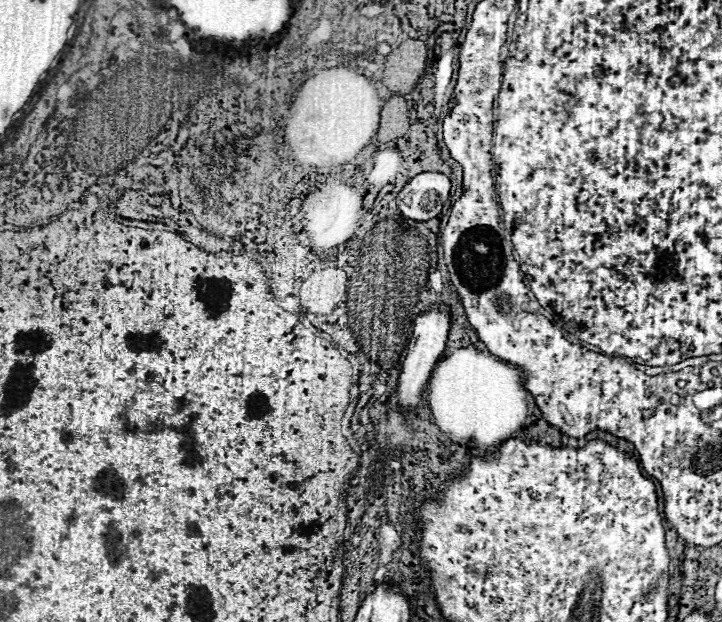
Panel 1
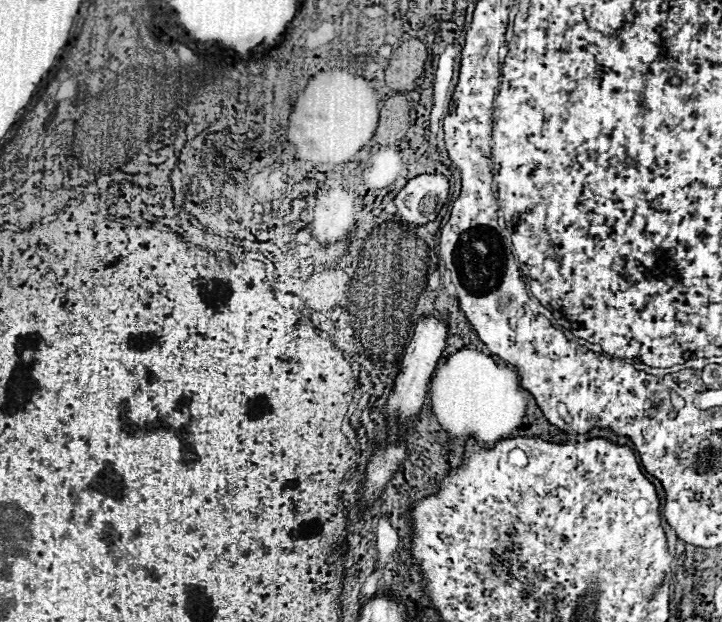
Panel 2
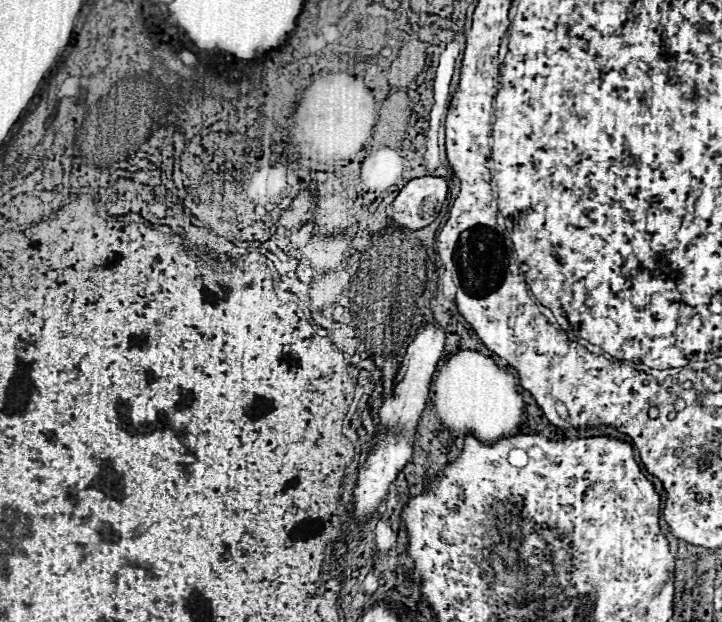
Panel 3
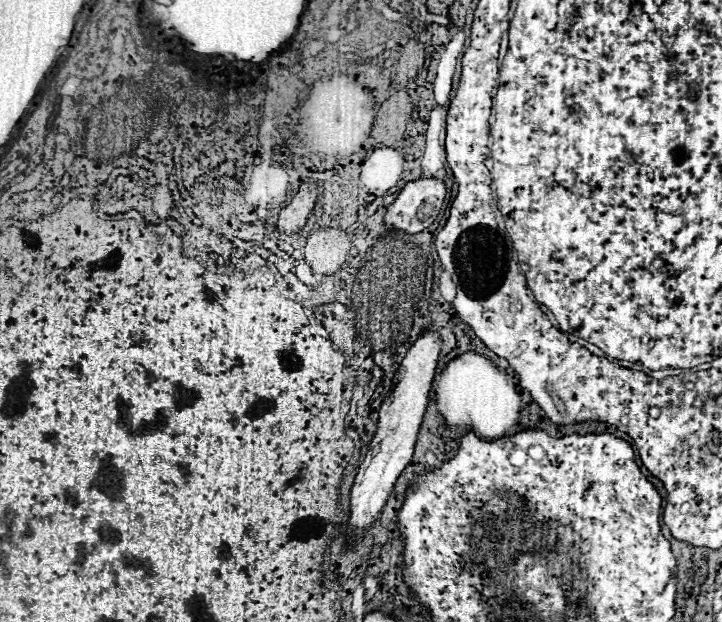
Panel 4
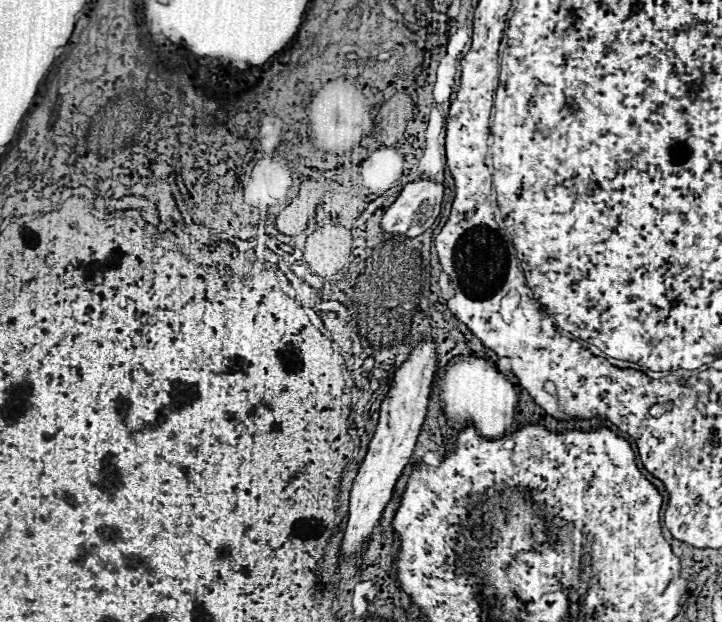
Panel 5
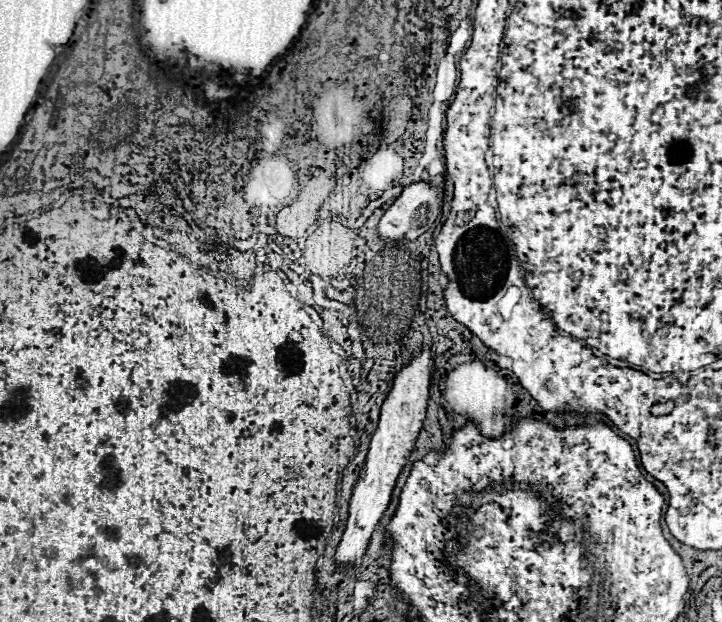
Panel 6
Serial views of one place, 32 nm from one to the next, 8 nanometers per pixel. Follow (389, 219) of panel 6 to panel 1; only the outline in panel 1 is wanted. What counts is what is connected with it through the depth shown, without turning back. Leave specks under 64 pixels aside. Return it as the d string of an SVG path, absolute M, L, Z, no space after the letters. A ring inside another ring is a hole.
M442 172L414 176L396 196L400 214L410 220L432 220L450 196L450 178Z

